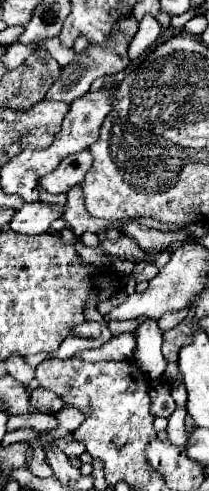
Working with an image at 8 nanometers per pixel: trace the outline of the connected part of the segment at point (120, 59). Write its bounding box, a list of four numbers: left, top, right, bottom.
[45,17,137,103]

